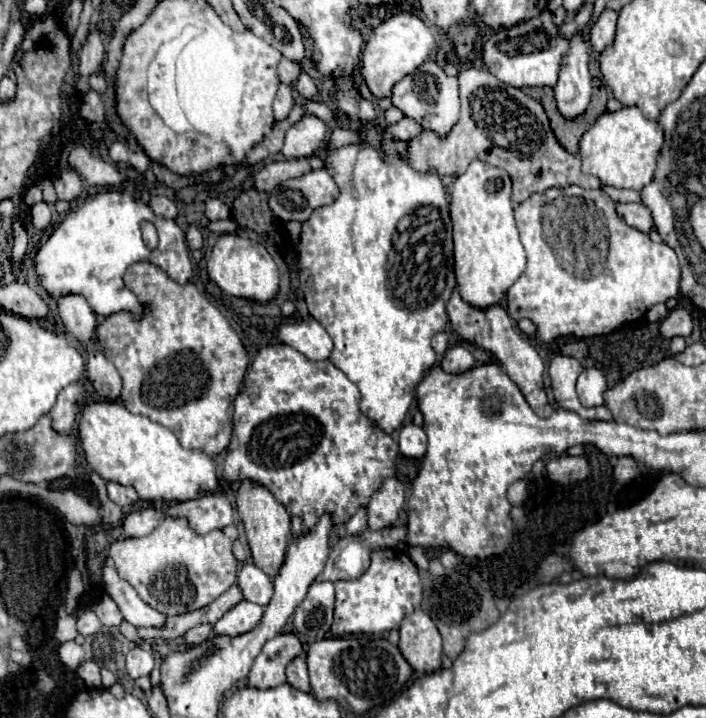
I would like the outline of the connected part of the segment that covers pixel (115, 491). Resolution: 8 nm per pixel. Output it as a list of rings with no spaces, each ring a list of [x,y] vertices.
[[[112,481],[108,483],[108,497],[110,497],[116,505],[120,505],[120,507],[132,505],[132,503],[136,503],[136,501],[140,499],[134,487],[124,487],[124,485],[112,483]]]

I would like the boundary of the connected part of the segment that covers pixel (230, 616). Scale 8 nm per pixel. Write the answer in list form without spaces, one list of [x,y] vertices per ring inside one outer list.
[[[244,599],[234,609],[230,609],[222,619],[218,619],[218,623],[214,625],[214,633],[228,635],[228,637],[248,633],[258,625],[258,621],[262,619],[262,613],[264,609],[260,605]]]

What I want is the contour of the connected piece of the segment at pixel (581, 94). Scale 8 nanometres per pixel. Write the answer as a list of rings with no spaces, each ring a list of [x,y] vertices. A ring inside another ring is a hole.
[[[576,33],[570,39],[568,55],[560,61],[560,75],[554,87],[558,109],[566,119],[582,115],[590,103],[592,77],[588,73],[588,59],[588,43]]]

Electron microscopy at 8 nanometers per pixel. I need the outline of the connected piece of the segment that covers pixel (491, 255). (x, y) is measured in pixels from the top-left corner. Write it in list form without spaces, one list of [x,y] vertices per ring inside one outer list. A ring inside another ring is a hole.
[[[474,159],[466,173],[450,187],[450,217],[454,223],[454,271],[458,291],[464,301],[474,307],[490,307],[500,303],[510,285],[526,267],[526,251],[514,221],[510,201],[512,183],[504,169]]]

